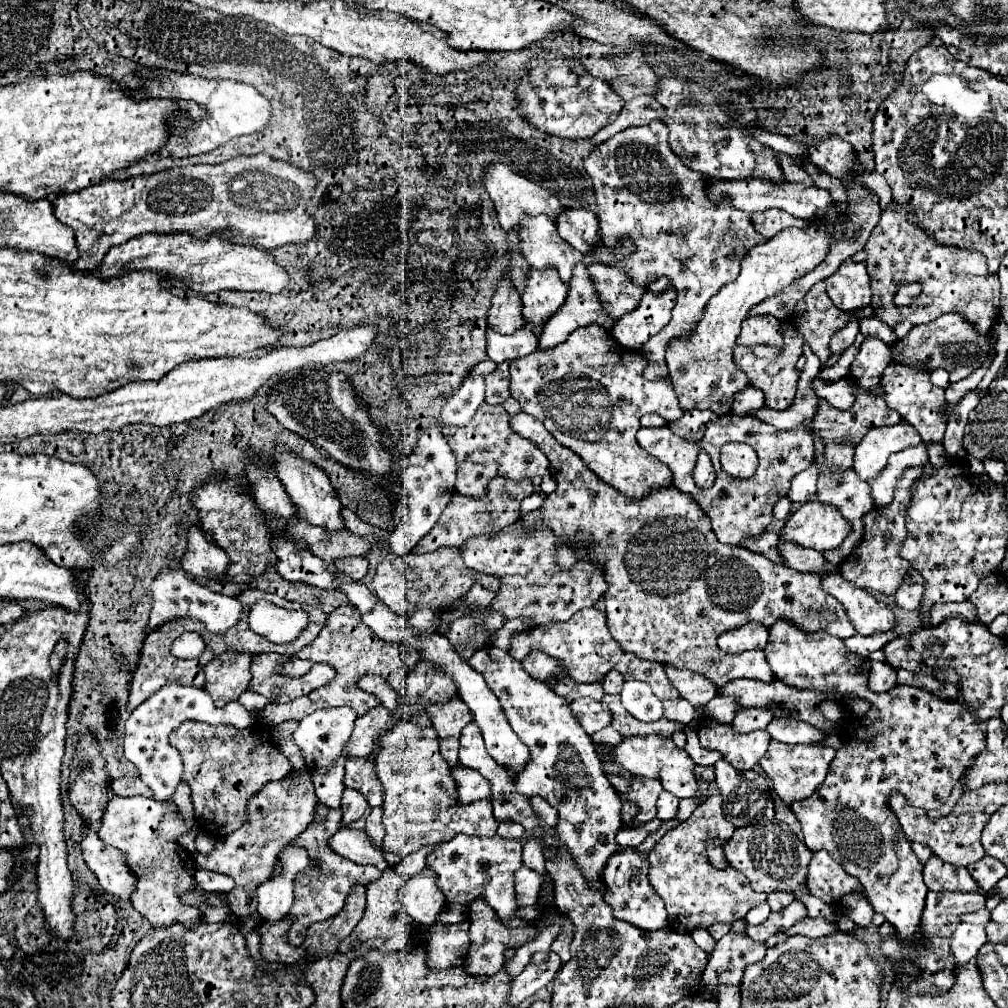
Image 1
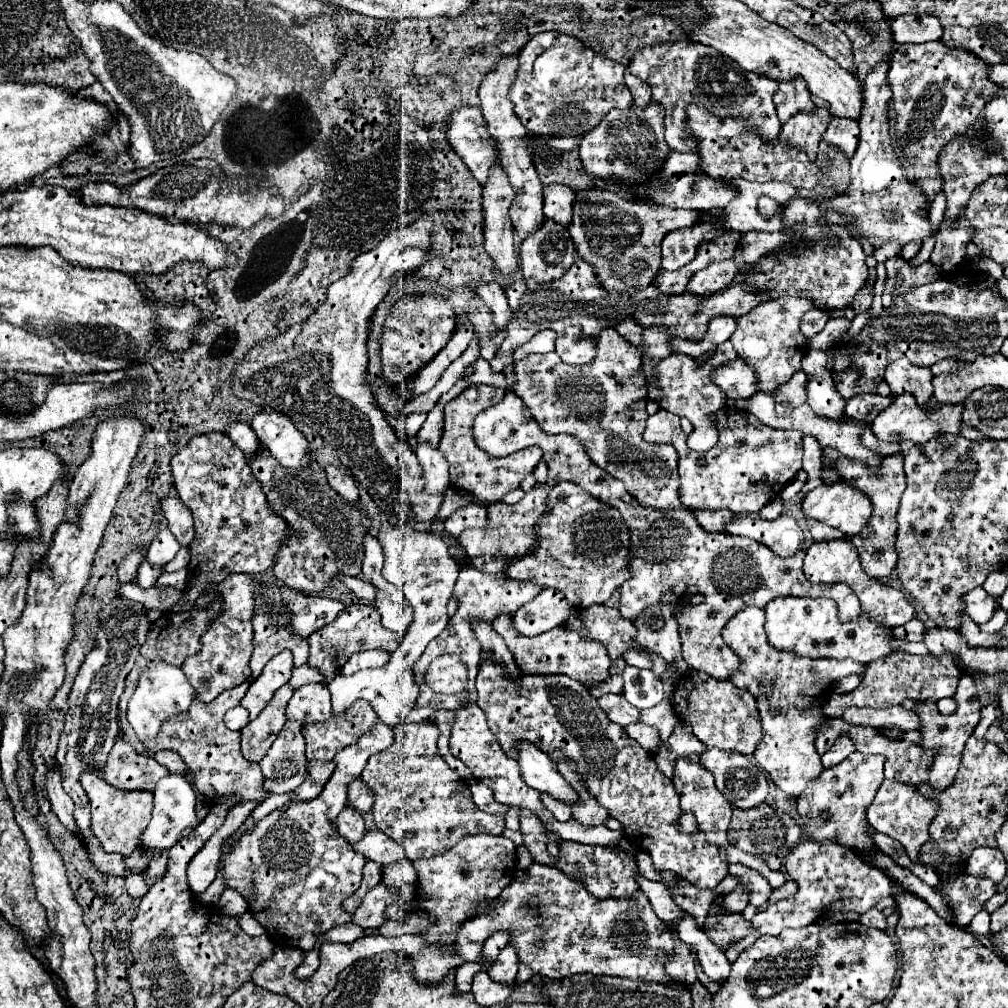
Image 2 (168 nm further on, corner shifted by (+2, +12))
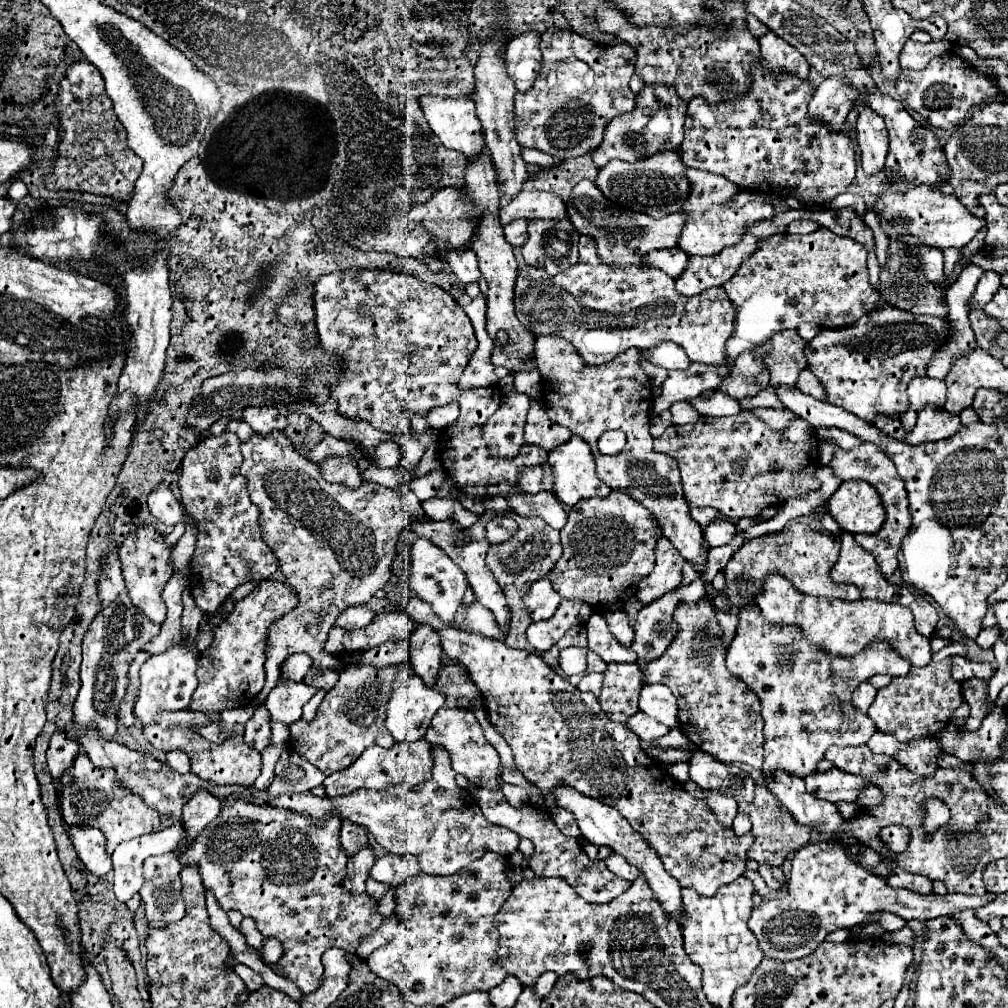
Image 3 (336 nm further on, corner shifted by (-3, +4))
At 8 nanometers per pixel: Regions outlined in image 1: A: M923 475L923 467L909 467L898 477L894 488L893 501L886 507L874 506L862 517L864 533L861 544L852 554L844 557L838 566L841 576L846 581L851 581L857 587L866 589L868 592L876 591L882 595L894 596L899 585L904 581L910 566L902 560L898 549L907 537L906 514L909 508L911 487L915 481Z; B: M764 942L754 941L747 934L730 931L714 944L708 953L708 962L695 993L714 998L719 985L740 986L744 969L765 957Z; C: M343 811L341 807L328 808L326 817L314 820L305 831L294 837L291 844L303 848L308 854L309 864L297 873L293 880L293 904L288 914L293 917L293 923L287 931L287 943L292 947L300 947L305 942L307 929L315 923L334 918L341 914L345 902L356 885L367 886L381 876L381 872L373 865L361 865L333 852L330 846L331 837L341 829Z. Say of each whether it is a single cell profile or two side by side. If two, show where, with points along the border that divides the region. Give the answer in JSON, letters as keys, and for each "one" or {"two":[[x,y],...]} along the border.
{"A":"one","B":"one","C":"one"}

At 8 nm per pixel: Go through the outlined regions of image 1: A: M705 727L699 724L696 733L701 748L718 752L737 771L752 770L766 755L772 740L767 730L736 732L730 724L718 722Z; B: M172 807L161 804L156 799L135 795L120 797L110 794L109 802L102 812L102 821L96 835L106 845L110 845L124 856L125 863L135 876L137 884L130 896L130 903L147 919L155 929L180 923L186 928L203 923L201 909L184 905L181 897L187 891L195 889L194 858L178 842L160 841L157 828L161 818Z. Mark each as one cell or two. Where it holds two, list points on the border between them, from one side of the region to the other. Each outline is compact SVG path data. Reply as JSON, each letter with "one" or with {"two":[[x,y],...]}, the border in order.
{"A":"one","B":"one"}

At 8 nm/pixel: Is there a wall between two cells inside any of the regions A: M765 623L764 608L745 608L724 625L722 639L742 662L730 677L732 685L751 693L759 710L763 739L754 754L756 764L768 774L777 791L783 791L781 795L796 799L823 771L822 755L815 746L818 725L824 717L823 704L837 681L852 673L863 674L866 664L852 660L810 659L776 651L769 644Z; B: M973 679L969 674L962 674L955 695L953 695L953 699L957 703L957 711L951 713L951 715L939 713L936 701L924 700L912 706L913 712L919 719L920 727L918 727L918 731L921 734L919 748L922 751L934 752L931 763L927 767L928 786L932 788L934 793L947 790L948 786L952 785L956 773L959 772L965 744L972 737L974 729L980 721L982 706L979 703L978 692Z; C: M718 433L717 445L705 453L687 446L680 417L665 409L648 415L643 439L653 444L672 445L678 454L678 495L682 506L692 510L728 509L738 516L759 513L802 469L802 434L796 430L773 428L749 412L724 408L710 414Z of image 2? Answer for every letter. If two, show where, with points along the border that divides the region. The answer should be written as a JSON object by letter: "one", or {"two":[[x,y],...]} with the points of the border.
{"A":"one","B":"one","C":"one"}

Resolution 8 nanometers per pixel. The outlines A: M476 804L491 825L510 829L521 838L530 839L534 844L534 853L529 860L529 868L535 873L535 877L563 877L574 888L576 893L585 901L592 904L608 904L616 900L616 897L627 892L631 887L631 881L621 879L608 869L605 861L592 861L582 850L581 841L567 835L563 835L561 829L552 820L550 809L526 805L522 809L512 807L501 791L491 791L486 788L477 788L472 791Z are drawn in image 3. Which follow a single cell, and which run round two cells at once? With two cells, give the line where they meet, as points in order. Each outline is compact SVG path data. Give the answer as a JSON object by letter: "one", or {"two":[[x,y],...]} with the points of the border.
{"A":"one"}

